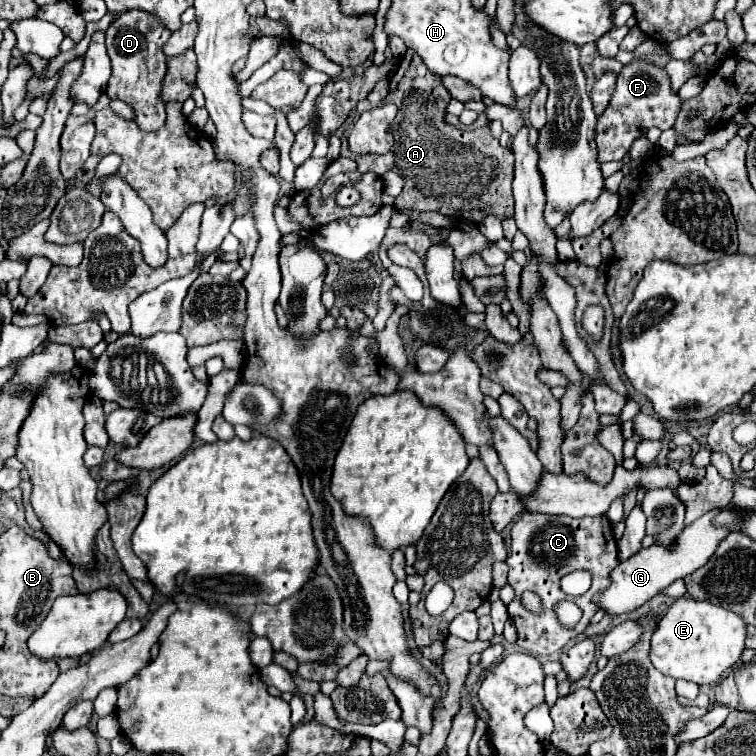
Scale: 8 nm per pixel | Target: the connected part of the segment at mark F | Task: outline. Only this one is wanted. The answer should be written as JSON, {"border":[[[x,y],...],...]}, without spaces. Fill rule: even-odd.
{"border":[[[643,59],[625,65],[623,71],[617,75],[617,87],[607,109],[597,119],[597,135],[595,135],[597,149],[599,149],[597,161],[599,163],[621,161],[629,151],[631,143],[639,135],[645,135],[649,127],[671,129],[677,117],[679,105],[681,105],[681,99],[671,91],[669,79],[663,69],[653,67]]]}

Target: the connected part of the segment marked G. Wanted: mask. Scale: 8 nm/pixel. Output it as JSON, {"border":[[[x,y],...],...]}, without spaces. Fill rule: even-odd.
{"border":[[[709,511],[703,517],[699,517],[697,521],[693,521],[689,527],[685,527],[673,547],[665,549],[655,543],[647,549],[641,549],[627,561],[619,563],[619,567],[611,573],[611,587],[595,597],[599,607],[603,607],[607,613],[613,613],[613,615],[631,613],[633,609],[641,607],[651,597],[655,597],[663,587],[667,587],[675,579],[683,579],[687,573],[693,573],[695,569],[703,567],[709,561],[709,557],[713,555],[713,551],[717,549],[719,541],[729,533],[727,529],[713,525],[715,515],[717,515],[717,511]]]}

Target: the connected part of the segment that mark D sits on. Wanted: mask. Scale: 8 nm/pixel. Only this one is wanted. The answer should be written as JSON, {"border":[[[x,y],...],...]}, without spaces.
{"border":[[[137,9],[121,13],[105,31],[107,51],[113,65],[113,73],[105,89],[107,97],[129,103],[137,113],[135,123],[143,131],[157,131],[165,123],[167,103],[161,99],[161,81],[165,79],[167,71],[167,57],[163,53],[163,45],[169,39],[169,33],[171,31],[165,31],[161,19],[153,19],[153,15]]]}

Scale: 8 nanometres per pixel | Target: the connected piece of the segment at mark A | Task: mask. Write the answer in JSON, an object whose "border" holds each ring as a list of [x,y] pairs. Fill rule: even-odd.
{"border":[[[407,49],[397,69],[389,77],[387,103],[399,107],[393,123],[395,145],[385,155],[353,155],[349,149],[341,149],[343,157],[353,157],[359,165],[355,177],[365,171],[383,175],[393,171],[405,179],[405,187],[397,197],[399,209],[413,211],[439,211],[451,217],[455,223],[471,221],[479,223],[487,215],[495,215],[501,221],[513,217],[513,165],[515,155],[511,149],[503,149],[491,135],[489,125],[483,129],[455,129],[443,121],[445,107],[449,105],[449,93],[431,93],[429,87],[445,87],[439,75],[433,75],[417,51]]]}

